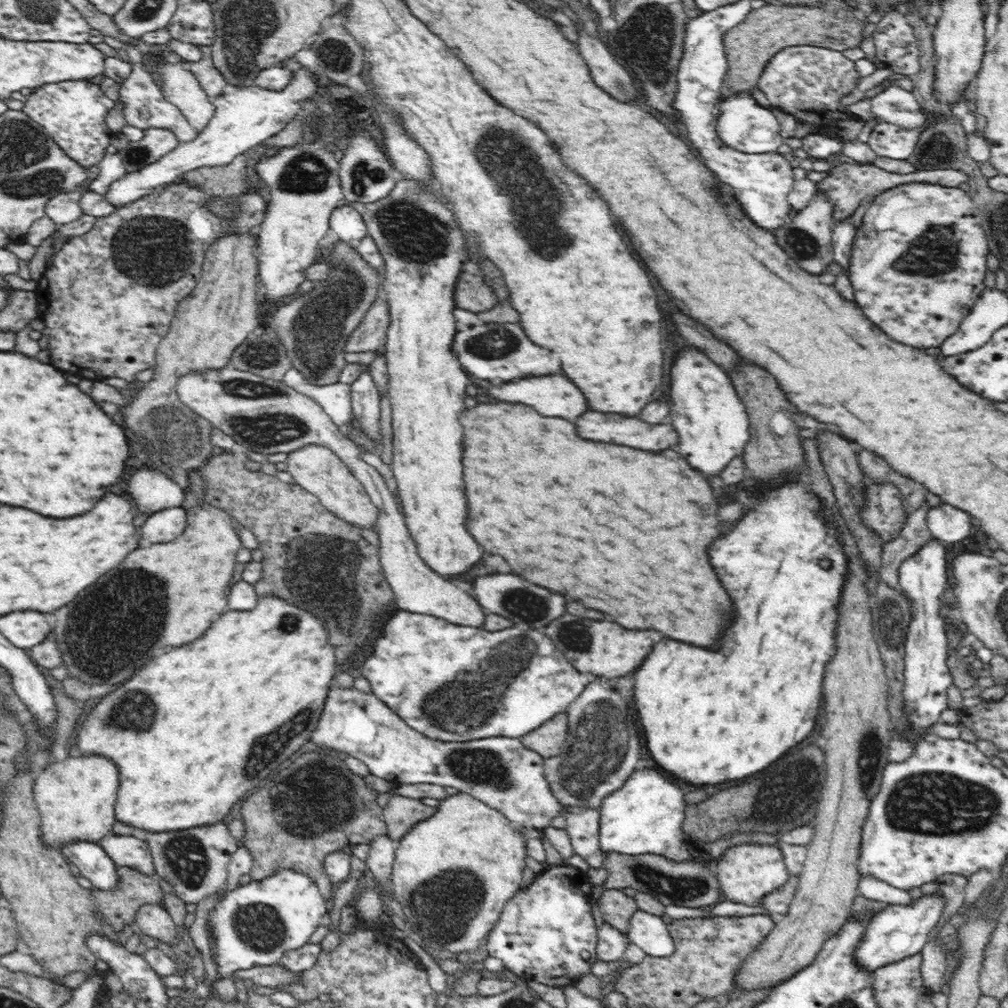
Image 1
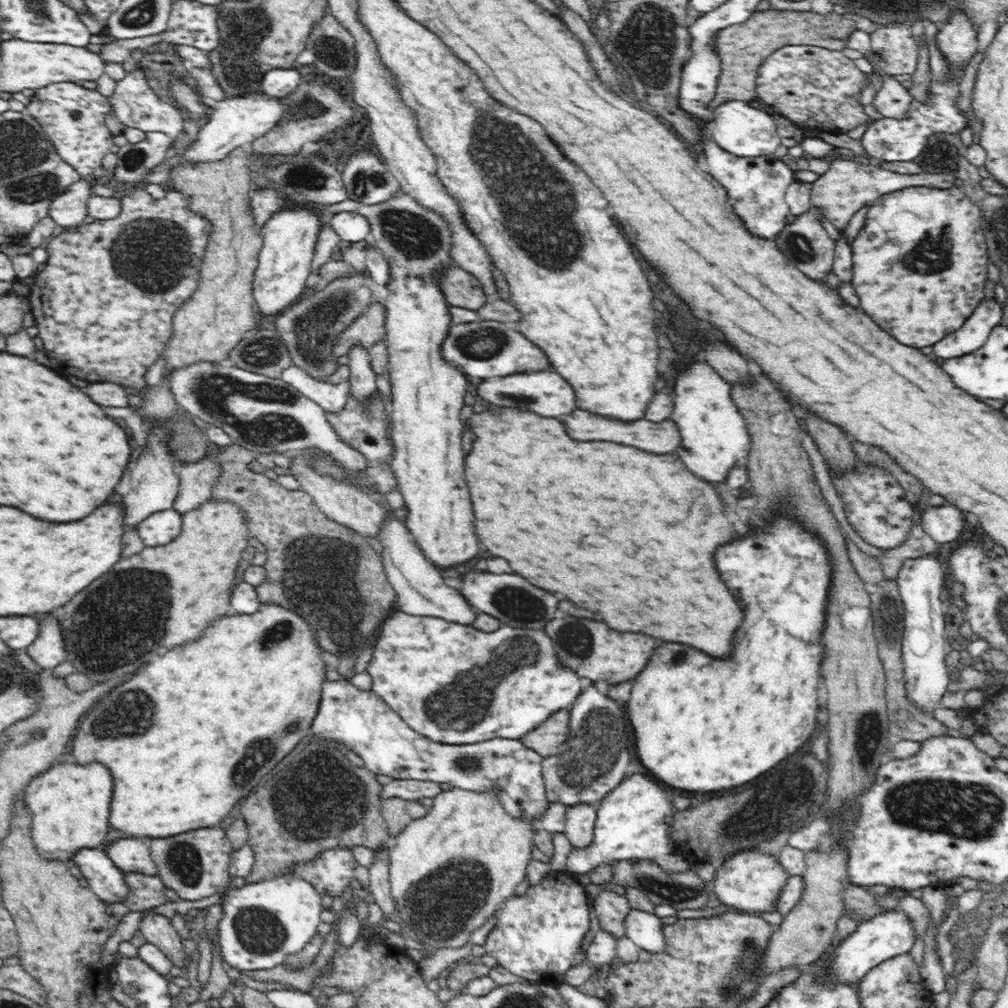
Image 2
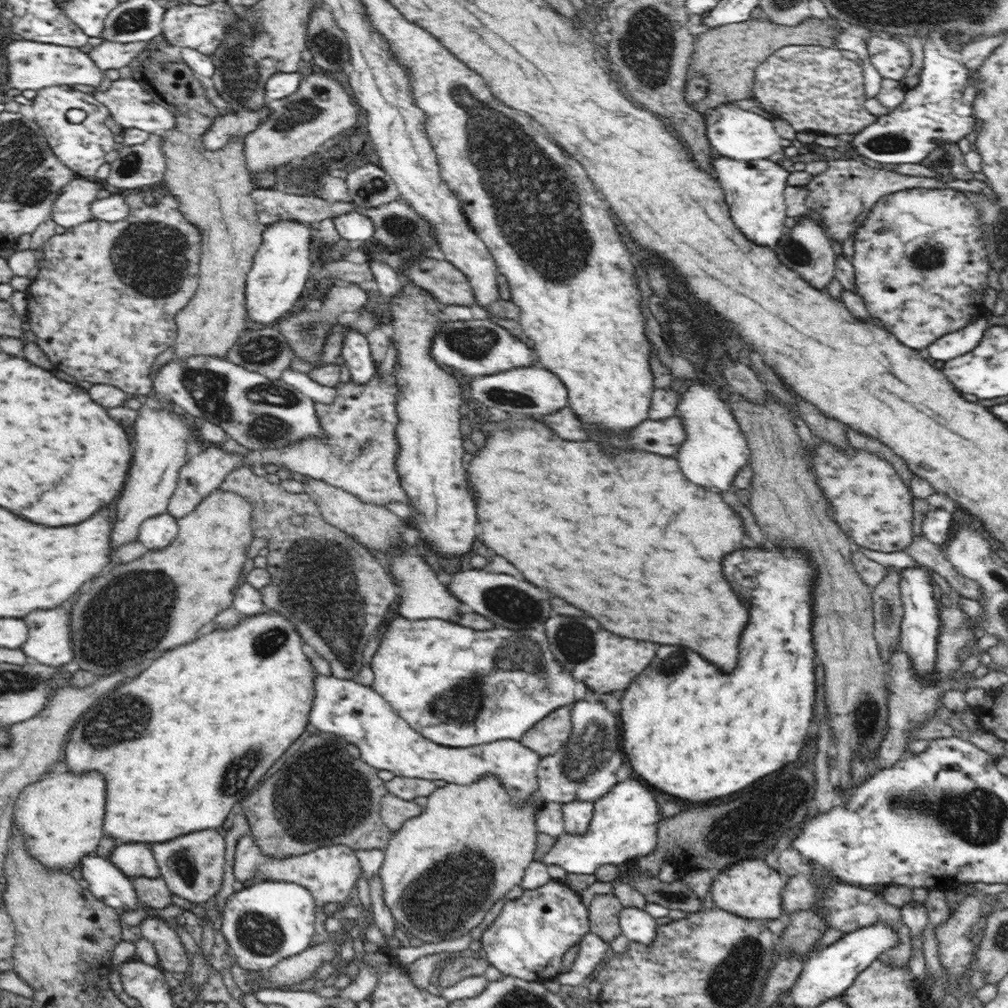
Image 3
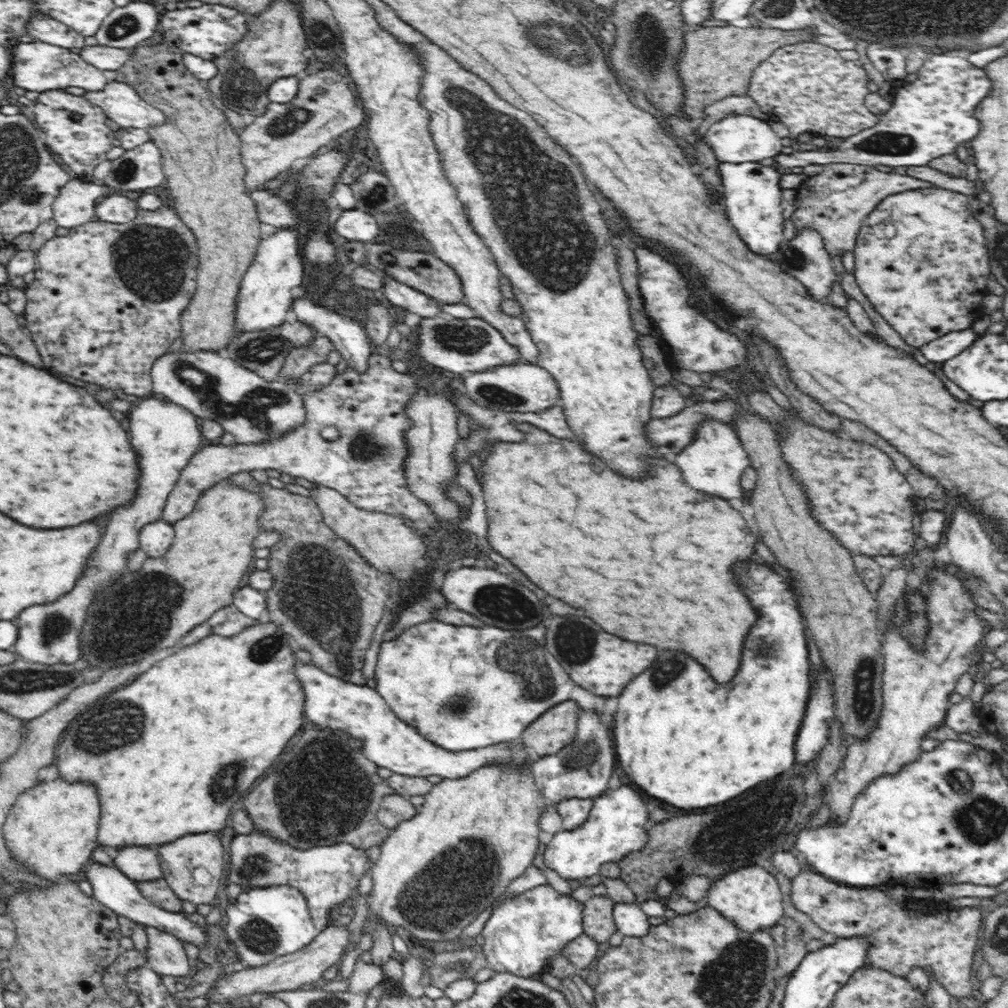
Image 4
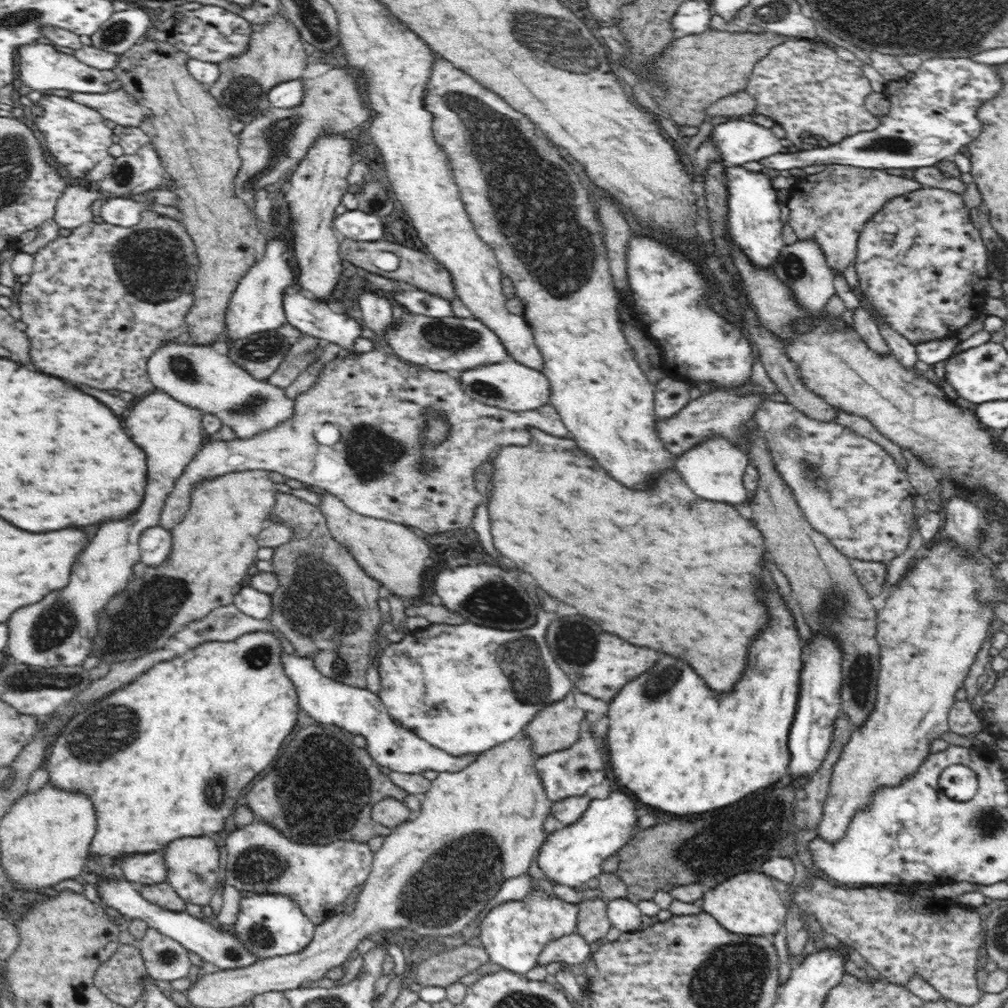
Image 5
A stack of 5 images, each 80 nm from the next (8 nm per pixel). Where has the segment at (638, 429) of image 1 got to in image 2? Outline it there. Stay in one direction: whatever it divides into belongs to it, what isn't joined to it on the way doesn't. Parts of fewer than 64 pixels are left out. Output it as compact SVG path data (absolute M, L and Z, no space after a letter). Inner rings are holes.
M574 410L574 414L566 416L566 426L568 426L568 434L574 440L608 440L608 442L616 442L616 444L626 444L626 446L634 446L646 452L654 452L654 454L668 454L672 450L677 450L681 443L681 435L676 424L672 420L664 420L660 424L656 422L648 422L648 420L638 420L638 422L618 422L612 418L602 418L602 416L594 416L588 414L584 410Z

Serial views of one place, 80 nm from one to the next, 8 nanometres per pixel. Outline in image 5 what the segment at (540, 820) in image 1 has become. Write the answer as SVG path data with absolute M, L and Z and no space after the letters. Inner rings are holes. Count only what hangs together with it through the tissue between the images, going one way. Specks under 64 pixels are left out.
M283 653L282 663L285 675L290 678L294 683L294 688L298 691L299 708L322 725L340 726L354 735L364 736L365 749L372 760L375 760L380 766L387 766L392 771L406 774L420 774L424 770L458 772L470 766L478 758L478 753L454 756L430 745L416 733L398 725L394 719L390 718L390 713L382 704L382 699L378 694L368 688L346 685L346 683L336 682L322 675L315 668L312 659Z

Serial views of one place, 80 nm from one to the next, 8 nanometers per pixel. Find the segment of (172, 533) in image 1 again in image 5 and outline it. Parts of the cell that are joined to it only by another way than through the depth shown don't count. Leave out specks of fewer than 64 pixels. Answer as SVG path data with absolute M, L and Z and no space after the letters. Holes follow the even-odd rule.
M160 525L146 528L139 538L141 561L148 567L160 566L170 556L173 538L171 532Z

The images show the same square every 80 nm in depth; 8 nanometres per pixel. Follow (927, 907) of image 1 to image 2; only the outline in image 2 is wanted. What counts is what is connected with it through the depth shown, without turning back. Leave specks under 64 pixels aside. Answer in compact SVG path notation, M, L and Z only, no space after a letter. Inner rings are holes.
M896 909L878 914L872 920L864 921L857 927L853 934L840 942L836 948L830 950L829 956L826 957L826 966L818 974L820 983L826 983L826 985L856 983L868 970L882 964L884 960L910 954L917 942L917 933L914 931L914 926L909 918L904 912L899 912Z

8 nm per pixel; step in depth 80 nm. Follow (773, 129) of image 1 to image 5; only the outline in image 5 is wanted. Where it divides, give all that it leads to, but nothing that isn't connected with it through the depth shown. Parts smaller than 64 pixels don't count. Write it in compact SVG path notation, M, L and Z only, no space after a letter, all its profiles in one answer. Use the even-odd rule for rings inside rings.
M741 119L714 124L711 140L718 147L726 169L746 162L759 162L782 153L783 147L772 129Z

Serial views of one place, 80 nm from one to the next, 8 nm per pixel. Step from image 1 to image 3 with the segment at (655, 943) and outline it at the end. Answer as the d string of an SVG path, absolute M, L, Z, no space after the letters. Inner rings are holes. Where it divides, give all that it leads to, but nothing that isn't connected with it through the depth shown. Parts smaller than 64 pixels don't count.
M624 907L619 917L622 933L631 942L652 945L657 936L655 919L638 908Z

